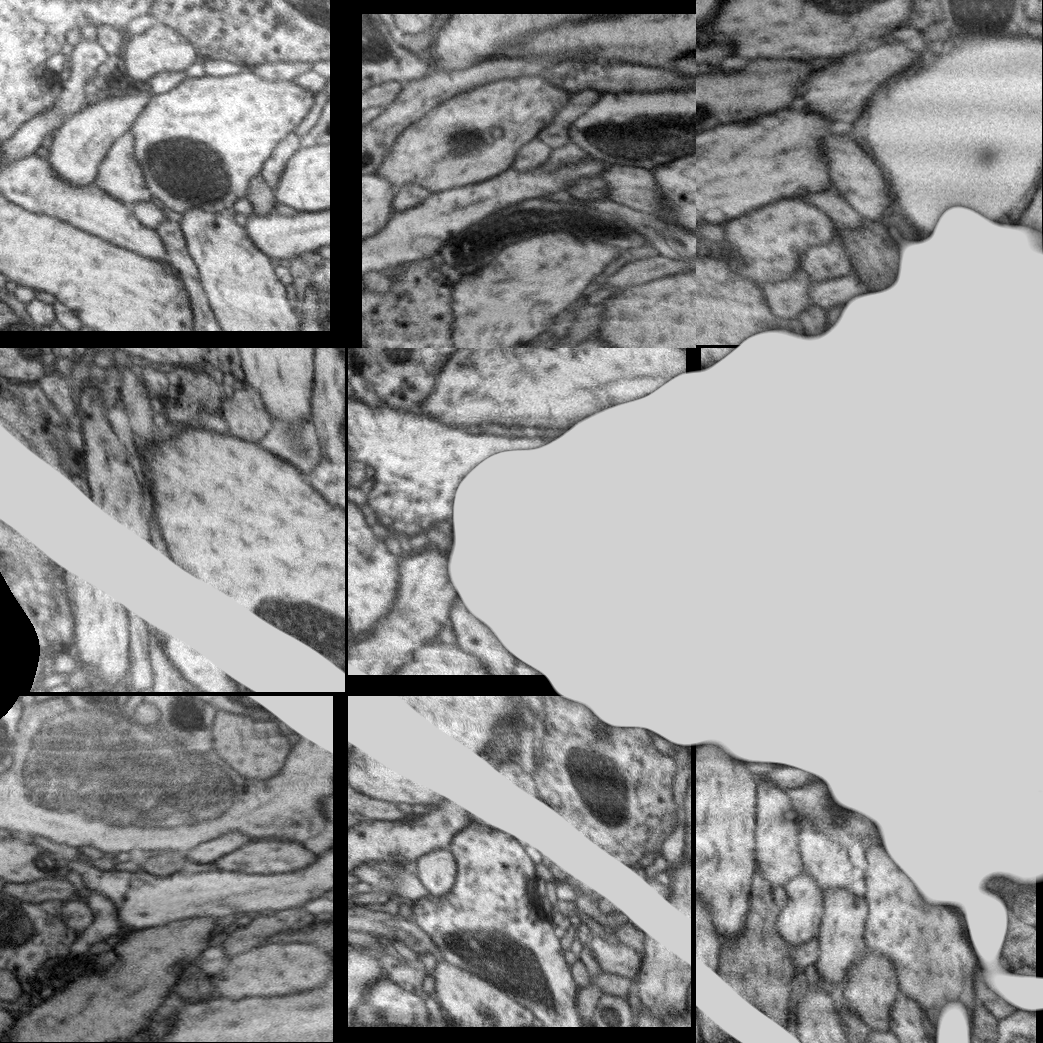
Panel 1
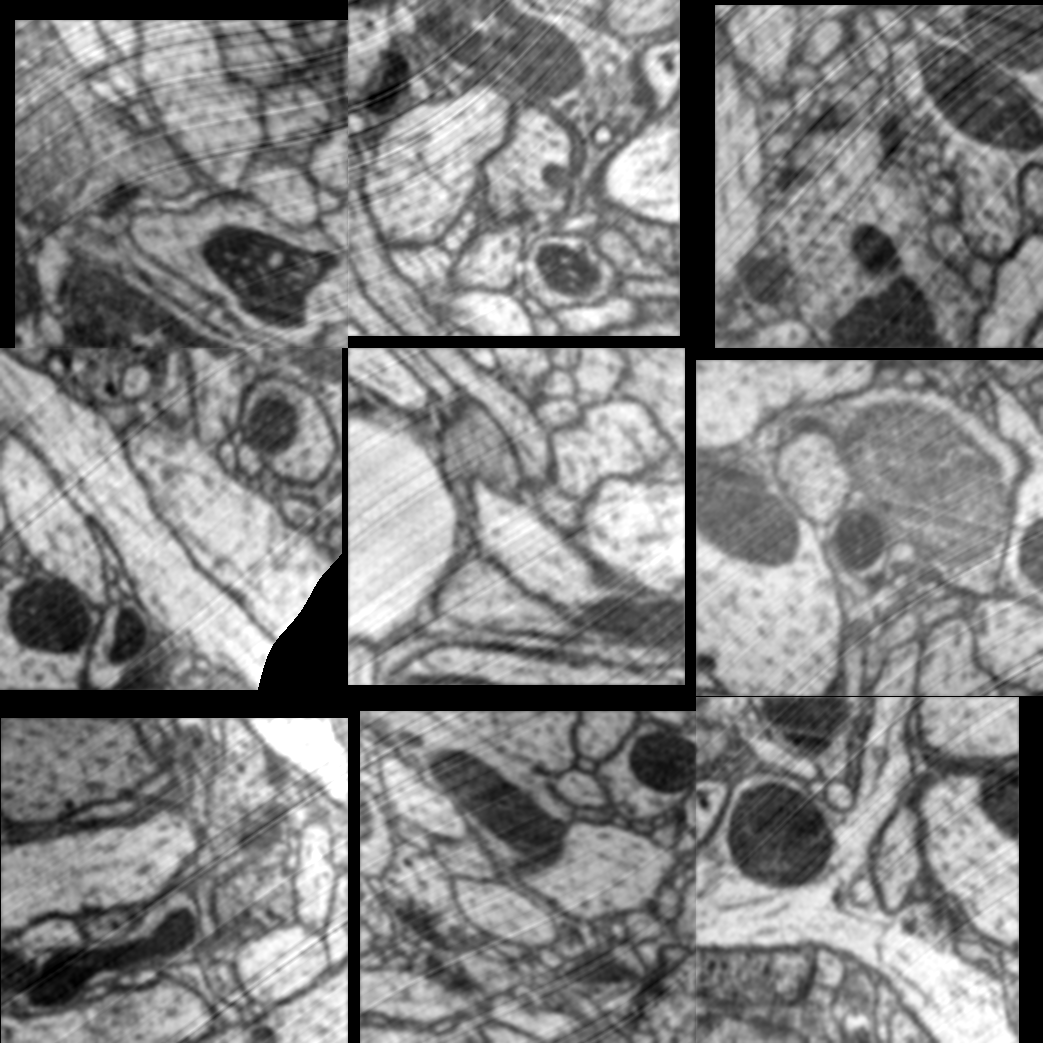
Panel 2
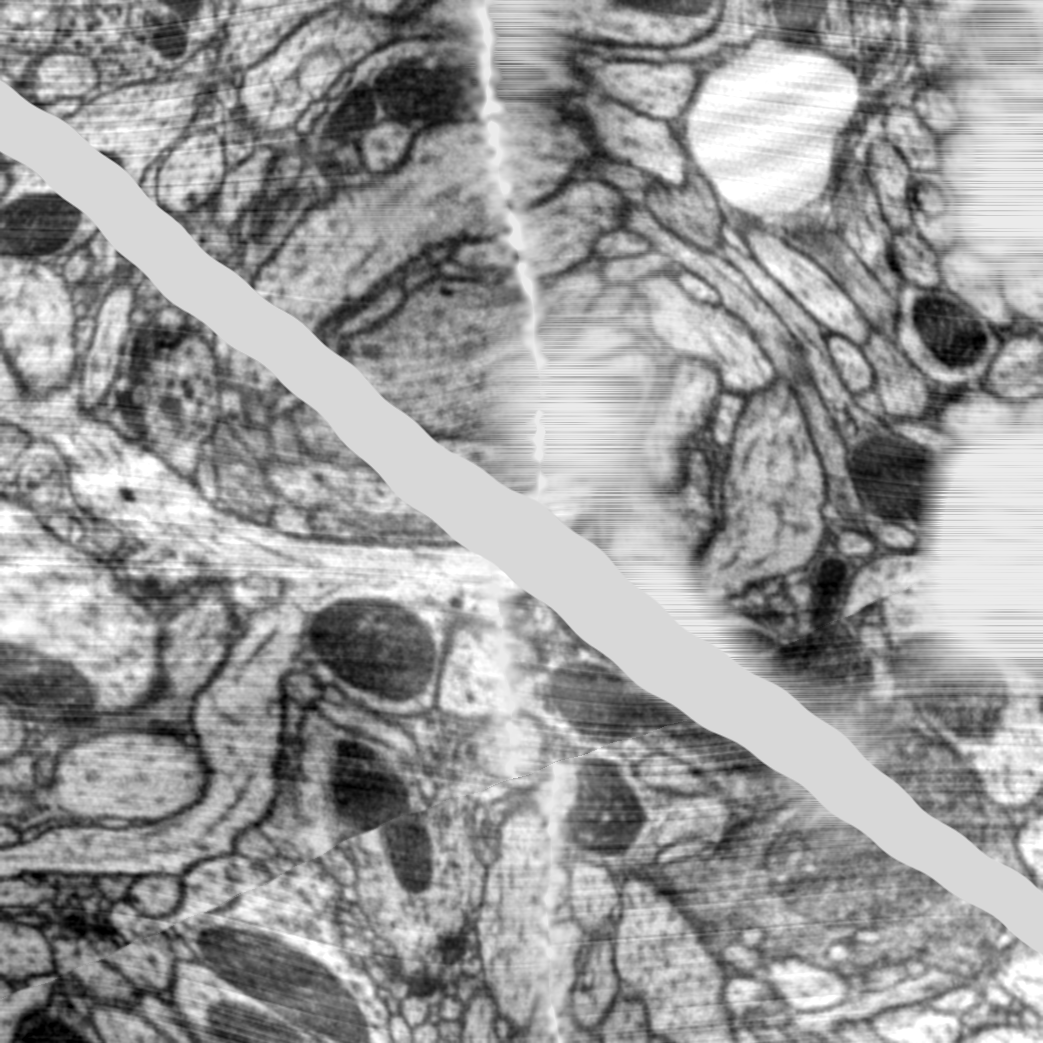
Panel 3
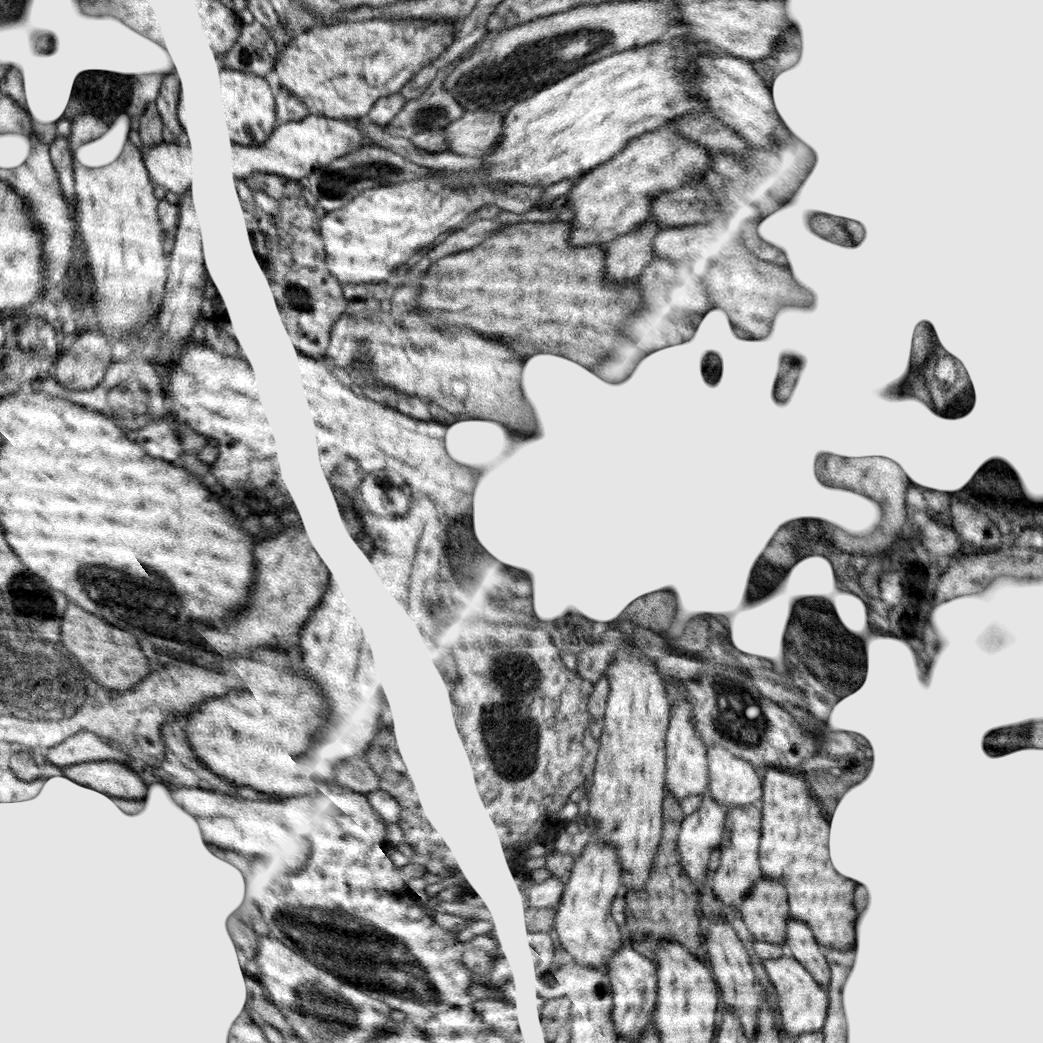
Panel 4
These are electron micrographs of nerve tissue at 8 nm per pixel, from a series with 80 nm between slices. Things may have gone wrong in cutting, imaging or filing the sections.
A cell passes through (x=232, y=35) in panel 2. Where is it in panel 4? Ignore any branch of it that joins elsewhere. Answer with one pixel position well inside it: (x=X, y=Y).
(x=766, y=912)

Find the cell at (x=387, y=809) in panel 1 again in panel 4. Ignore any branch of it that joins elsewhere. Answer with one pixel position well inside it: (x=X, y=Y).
(x=175, y=738)

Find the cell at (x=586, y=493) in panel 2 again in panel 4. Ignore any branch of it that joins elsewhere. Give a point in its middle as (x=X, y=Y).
(x=612, y=199)

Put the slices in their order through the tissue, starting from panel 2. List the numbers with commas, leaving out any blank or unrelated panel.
2, 3, 4, 1

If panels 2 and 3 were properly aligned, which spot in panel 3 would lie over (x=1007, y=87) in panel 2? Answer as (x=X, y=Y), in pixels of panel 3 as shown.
(x=251, y=984)

